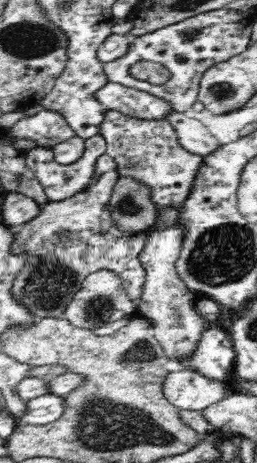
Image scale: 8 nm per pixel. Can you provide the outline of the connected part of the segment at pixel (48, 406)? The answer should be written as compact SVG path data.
M44 394L26 401L26 412L22 418L17 419L17 424L50 424L64 414L64 399L61 396Z

